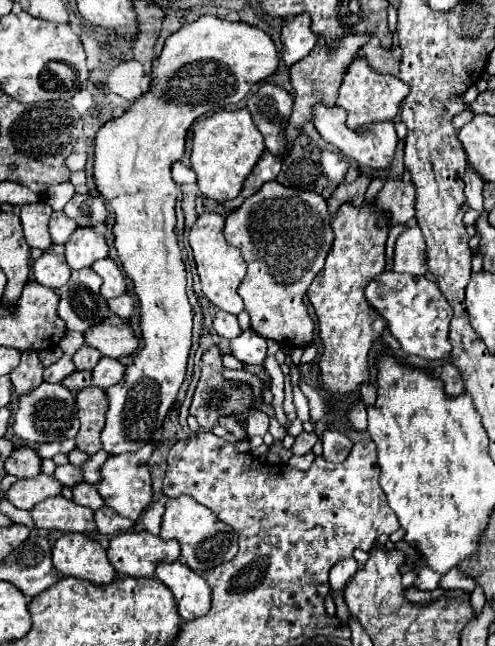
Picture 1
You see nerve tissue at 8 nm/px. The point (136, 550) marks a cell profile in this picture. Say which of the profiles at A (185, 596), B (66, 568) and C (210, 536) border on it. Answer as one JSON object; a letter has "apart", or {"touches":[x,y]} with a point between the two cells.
{"A":{"touches":[163,563]},"B":{"touches":[111,563]},"C":{"touches":[176,541]}}

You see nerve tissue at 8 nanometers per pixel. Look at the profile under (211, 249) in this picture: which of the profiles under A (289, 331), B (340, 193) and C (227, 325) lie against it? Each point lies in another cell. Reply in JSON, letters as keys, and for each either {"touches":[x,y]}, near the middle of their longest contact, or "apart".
{"A":{"touches":[244,261]},"B":"apart","C":{"touches":[226,311]}}

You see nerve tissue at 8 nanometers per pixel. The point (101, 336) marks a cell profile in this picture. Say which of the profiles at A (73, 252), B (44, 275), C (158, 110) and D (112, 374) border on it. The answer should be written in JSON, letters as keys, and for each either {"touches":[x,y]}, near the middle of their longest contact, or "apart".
{"A":"apart","B":"apart","C":{"touches":[139,347]},"D":{"touches":[109,357]}}

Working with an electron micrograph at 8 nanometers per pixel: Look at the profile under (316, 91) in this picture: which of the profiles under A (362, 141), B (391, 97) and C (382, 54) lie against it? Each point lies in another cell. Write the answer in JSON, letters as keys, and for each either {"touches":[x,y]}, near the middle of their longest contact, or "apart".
{"A":{"touches":[317,103]},"B":{"touches":[342,80]},"C":{"touches":[364,45]}}

